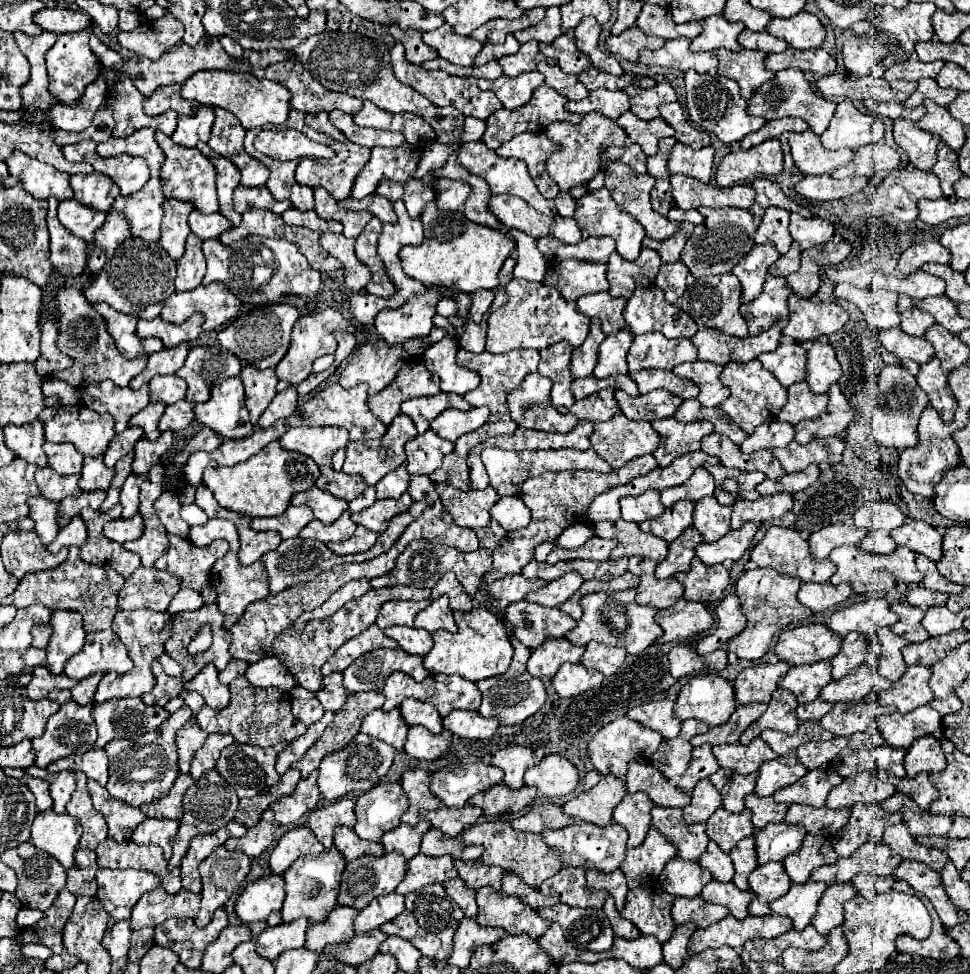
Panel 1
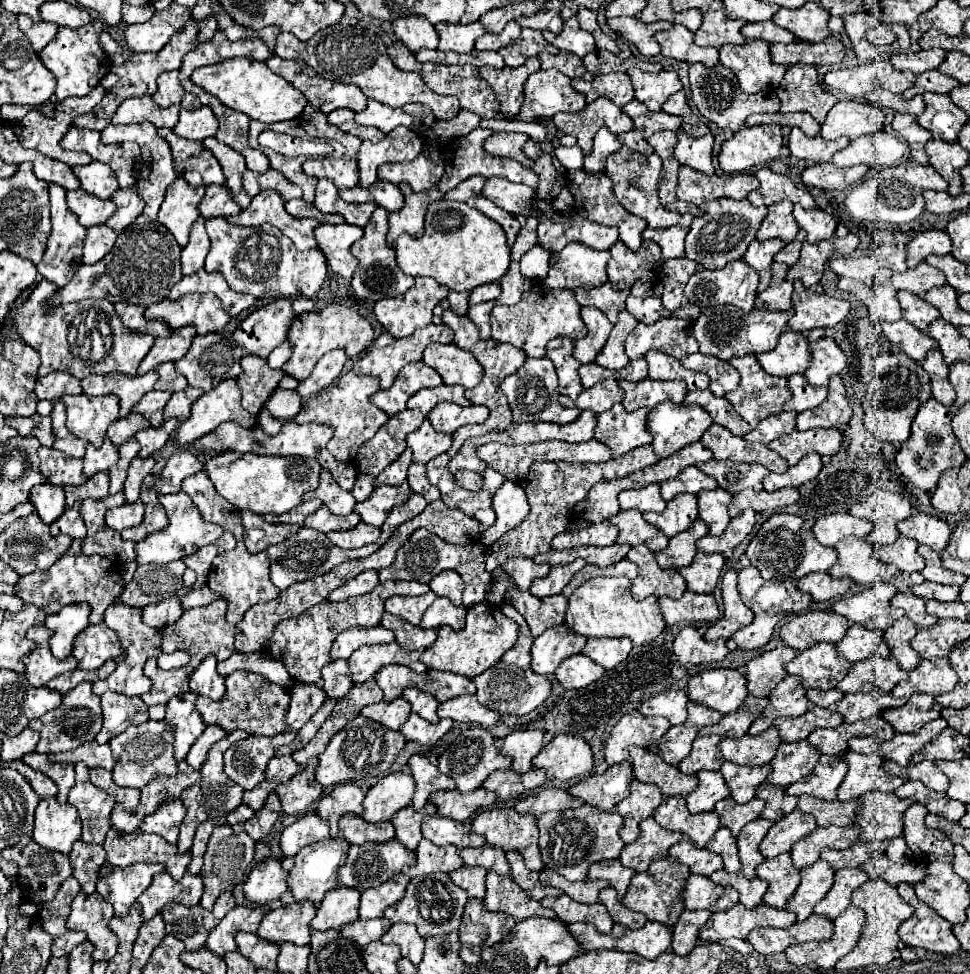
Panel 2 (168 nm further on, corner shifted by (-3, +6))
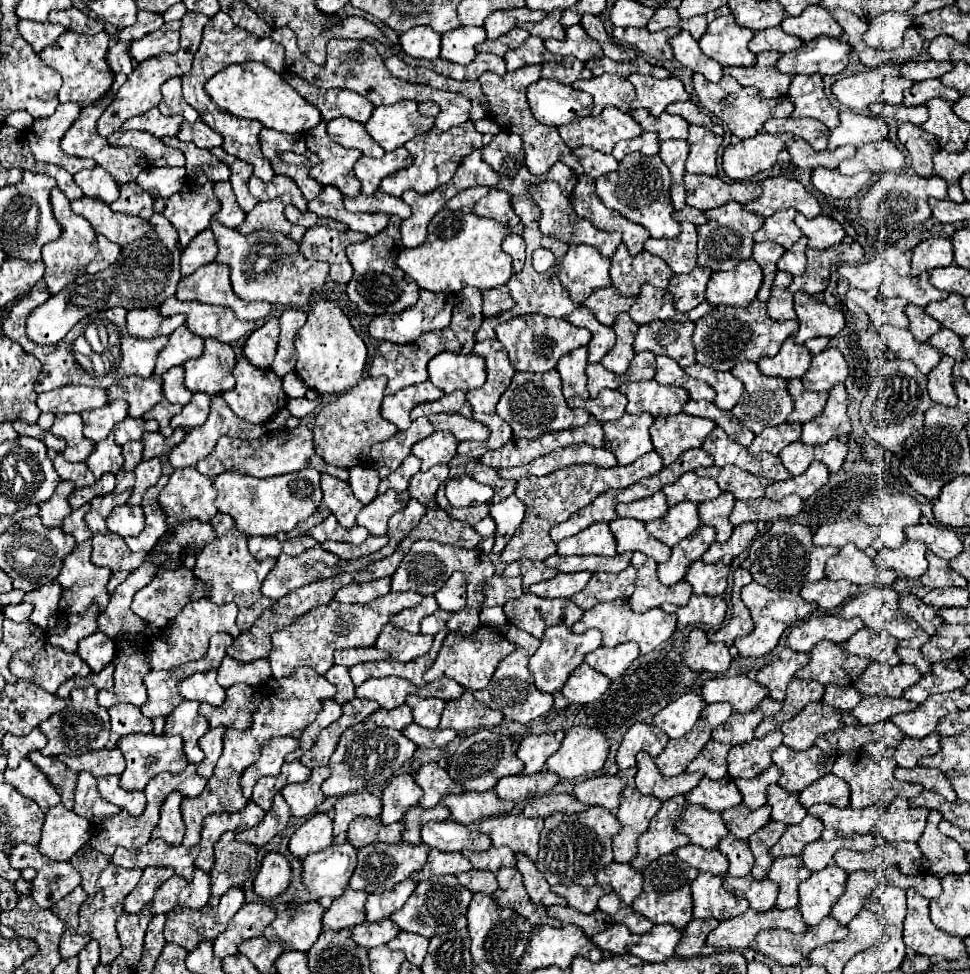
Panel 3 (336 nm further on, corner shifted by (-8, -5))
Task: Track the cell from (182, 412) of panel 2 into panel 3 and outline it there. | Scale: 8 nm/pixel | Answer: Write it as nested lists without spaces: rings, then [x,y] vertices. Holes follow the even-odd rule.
[[[194,393],[190,403],[184,405],[184,409],[172,417],[170,425],[172,429],[176,427],[184,427],[186,431],[194,429],[196,425],[204,425],[206,423],[206,417],[208,417],[208,411],[210,411],[210,395],[206,393]]]

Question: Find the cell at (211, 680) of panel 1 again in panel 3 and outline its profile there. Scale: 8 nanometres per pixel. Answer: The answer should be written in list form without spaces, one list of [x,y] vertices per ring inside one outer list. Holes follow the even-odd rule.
[[[204,671],[204,673],[194,673],[192,677],[184,679],[178,685],[180,693],[184,699],[194,699],[200,703],[208,703],[214,707],[220,707],[226,699],[226,689],[216,683],[216,671]]]

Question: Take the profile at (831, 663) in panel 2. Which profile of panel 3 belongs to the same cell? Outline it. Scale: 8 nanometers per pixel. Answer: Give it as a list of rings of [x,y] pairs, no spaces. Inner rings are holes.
[[[820,641],[810,651],[810,661],[806,667],[796,671],[798,679],[814,679],[822,685],[854,685],[864,673],[868,659],[848,655],[840,645],[830,641]]]

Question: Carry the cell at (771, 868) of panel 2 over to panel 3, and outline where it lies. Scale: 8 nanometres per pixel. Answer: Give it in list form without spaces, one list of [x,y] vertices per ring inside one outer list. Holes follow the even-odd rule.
[[[780,857],[774,859],[768,879],[780,887],[776,909],[790,909],[798,905],[798,885],[806,881],[812,873],[804,867],[800,857]]]

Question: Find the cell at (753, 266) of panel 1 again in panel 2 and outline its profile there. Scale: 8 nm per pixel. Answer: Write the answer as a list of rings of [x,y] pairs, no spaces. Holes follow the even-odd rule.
[[[769,238],[769,240],[753,240],[743,256],[743,260],[747,264],[753,264],[753,268],[759,272],[761,280],[759,280],[759,286],[757,286],[757,292],[763,292],[771,280],[771,262],[773,262],[773,256],[785,246],[783,240],[779,238]]]

